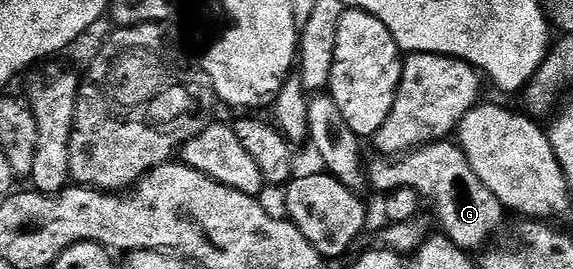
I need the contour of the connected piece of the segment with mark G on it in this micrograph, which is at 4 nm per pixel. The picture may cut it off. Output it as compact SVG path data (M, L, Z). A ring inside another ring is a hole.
M446 139L444 141L432 141L430 145L420 145L417 149L412 149L410 153L402 153L395 157L387 157L384 155L374 156L374 161L371 160L367 165L367 181L370 186L374 185L375 188L378 189L381 195L390 193L391 191L395 191L396 189L410 189L411 191L415 191L418 195L421 196L422 202L427 203L428 208L429 205L433 208L433 213L437 216L437 225L440 232L447 239L451 239L451 243L455 243L460 247L460 249L464 249L466 251L474 251L473 249L478 249L478 251L484 250L486 246L490 244L489 241L493 236L496 235L497 232L501 229L501 224L505 221L505 216L507 216L507 210L503 203L499 203L499 199L495 199L495 195L491 195L490 189L487 187L487 183L483 183L483 179L479 179L479 175L475 175L475 171L471 167L471 163L467 159L467 155L461 150L461 146L454 143L452 140Z

